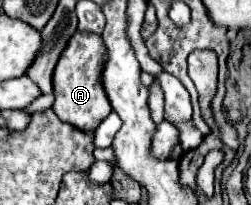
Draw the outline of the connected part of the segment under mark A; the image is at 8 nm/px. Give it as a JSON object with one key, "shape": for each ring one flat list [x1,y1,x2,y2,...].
{"shape":[[76,31,74,37,68,41,68,47,60,55,52,77,54,97,56,97,52,109,60,121,70,123,72,127,80,127,80,131,94,131,100,125,100,121,110,115,112,107,102,89,100,73,98,73,102,71,104,59,106,59,106,47,100,35]]}

